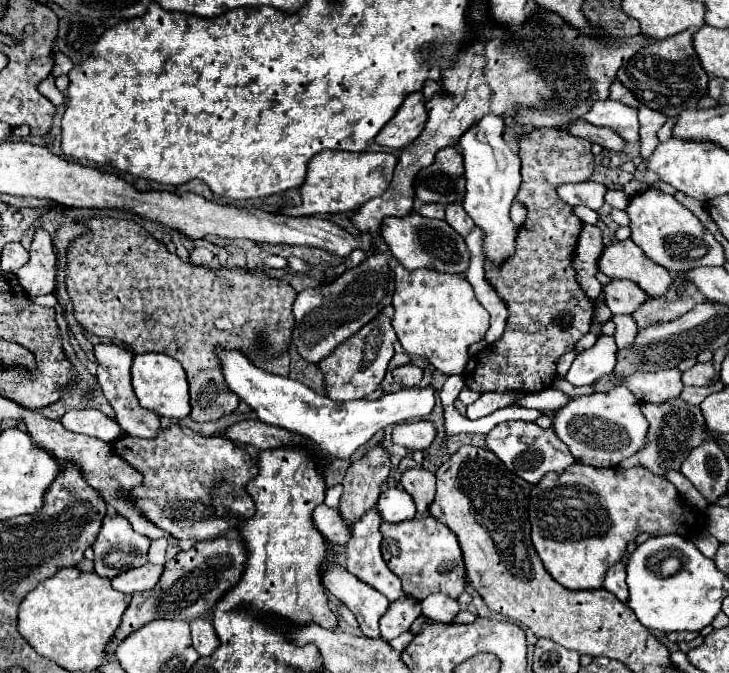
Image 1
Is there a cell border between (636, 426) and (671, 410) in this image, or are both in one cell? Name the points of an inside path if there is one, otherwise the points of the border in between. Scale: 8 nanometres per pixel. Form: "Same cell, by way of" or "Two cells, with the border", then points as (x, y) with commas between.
Two cells, with the border (619, 466), (623, 460), (641, 451), (649, 441), (649, 423), (641, 412), (641, 402)

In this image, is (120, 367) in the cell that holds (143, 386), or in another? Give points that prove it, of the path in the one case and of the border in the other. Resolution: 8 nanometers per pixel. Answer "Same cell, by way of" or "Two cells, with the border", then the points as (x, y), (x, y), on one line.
Two cells, with the border (135, 354), (131, 366), (131, 382), (138, 403), (143, 408), (150, 409), (151, 412), (157, 413), (161, 417)

